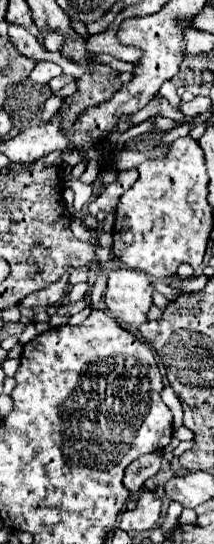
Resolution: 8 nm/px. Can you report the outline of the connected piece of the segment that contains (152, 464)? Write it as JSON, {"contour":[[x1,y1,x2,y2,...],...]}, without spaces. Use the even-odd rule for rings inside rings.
{"contour":[[162,451,158,453,150,453,146,457,140,457,138,461,134,461,130,467,126,467,126,475,124,475,124,485,130,493,138,493,144,485,146,479,154,477,160,469,160,461,162,461]]}

